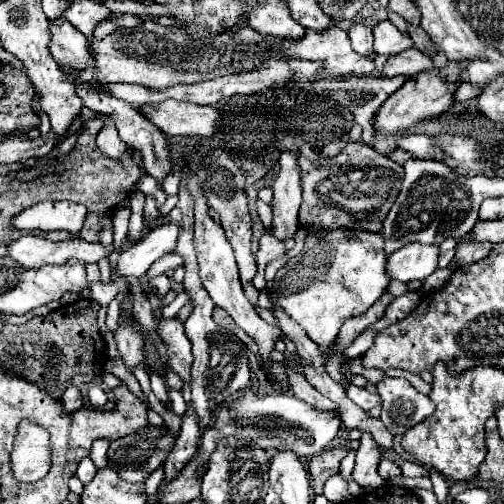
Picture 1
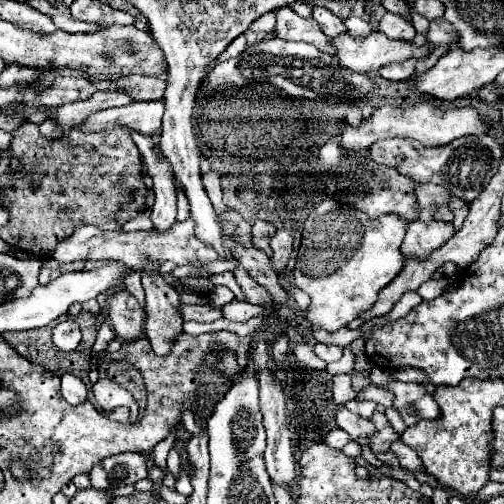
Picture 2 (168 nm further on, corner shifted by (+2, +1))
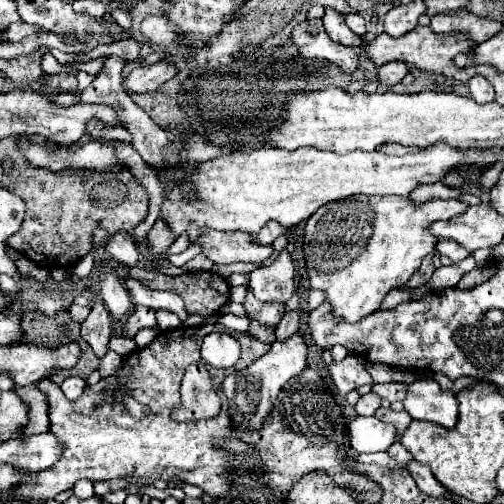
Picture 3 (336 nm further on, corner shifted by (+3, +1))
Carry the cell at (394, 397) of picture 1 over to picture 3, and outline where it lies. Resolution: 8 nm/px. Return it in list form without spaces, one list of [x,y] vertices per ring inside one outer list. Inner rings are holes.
[[[428,378],[408,384],[404,410],[412,420],[434,422],[444,428],[452,428],[458,420],[456,396],[448,390],[440,390],[440,386]]]

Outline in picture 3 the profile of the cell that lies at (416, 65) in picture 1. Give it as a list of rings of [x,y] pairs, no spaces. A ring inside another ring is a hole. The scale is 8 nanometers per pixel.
[[[390,62],[390,64],[384,64],[378,68],[378,78],[382,84],[392,86],[392,84],[398,84],[408,74],[408,70],[410,68],[404,62]]]

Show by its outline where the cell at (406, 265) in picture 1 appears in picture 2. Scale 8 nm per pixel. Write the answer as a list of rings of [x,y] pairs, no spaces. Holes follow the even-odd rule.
[[[411,222],[401,250],[405,258],[413,258],[413,256],[427,258],[427,254],[443,246],[453,234],[455,234],[455,228],[451,222],[429,222],[429,224]]]

